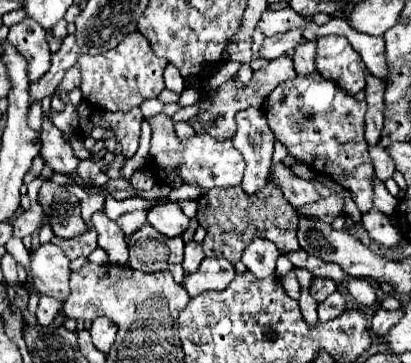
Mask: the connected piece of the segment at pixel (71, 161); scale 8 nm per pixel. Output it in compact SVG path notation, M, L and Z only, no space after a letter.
M44 118L42 124L42 158L54 170L62 174L72 174L78 170L78 156L72 146L62 138L62 132Z

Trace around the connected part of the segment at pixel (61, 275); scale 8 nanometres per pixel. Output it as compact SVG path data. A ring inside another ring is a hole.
M40 244L36 250L32 250L32 276L36 290L40 294L66 300L70 294L68 264L68 258L54 244Z

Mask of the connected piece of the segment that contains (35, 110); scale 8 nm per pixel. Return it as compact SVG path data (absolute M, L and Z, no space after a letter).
M33 102L29 108L28 125L33 130L40 132L42 124L42 105L41 102Z

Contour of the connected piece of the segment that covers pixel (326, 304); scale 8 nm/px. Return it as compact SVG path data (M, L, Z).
M340 292L330 294L322 304L318 304L318 320L328 322L330 318L336 318L344 310L344 296Z

